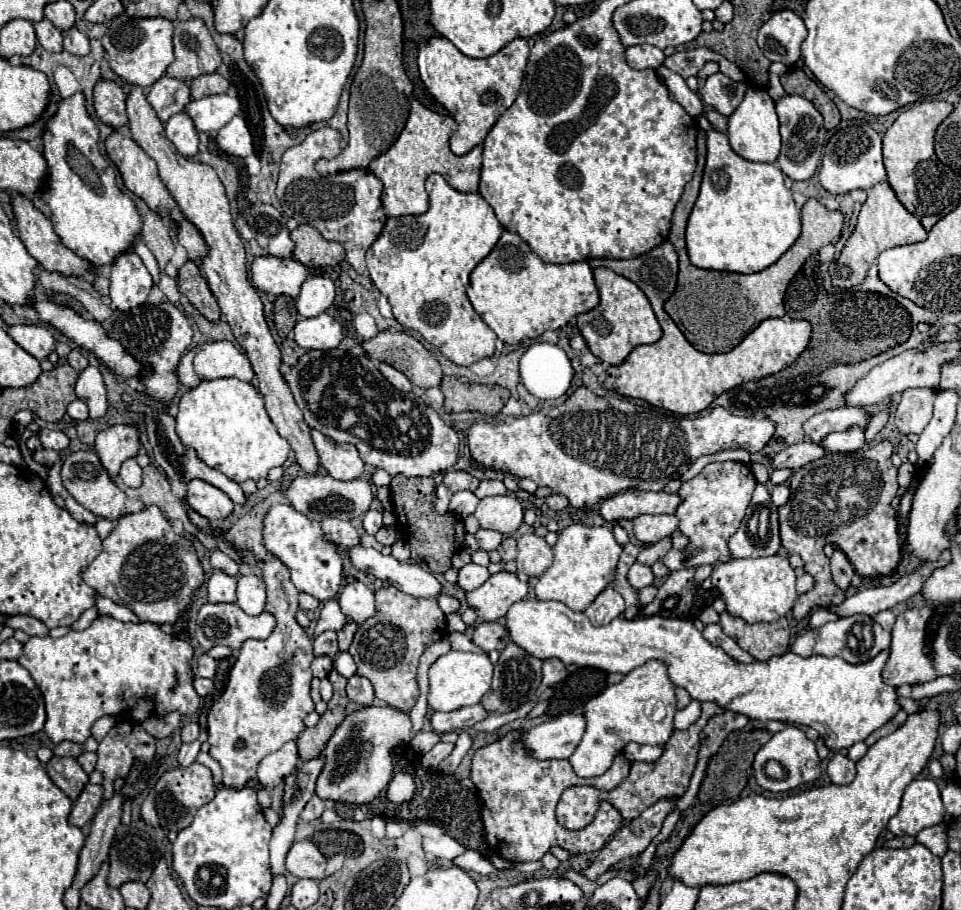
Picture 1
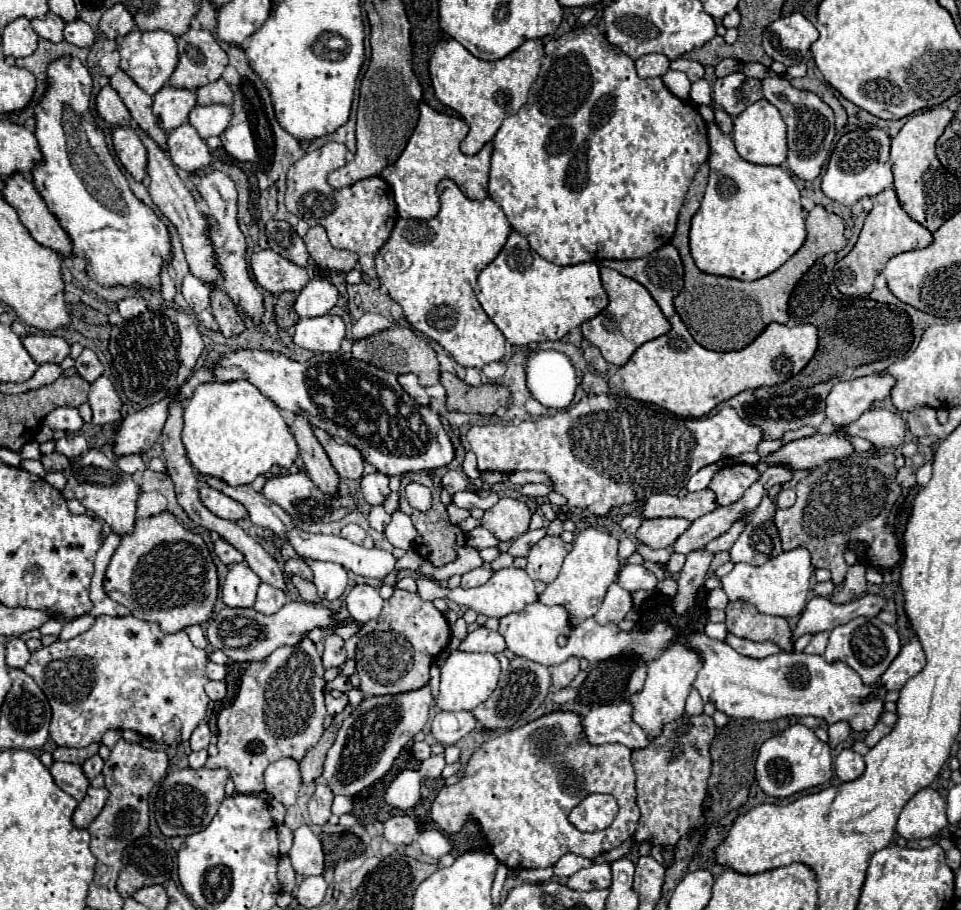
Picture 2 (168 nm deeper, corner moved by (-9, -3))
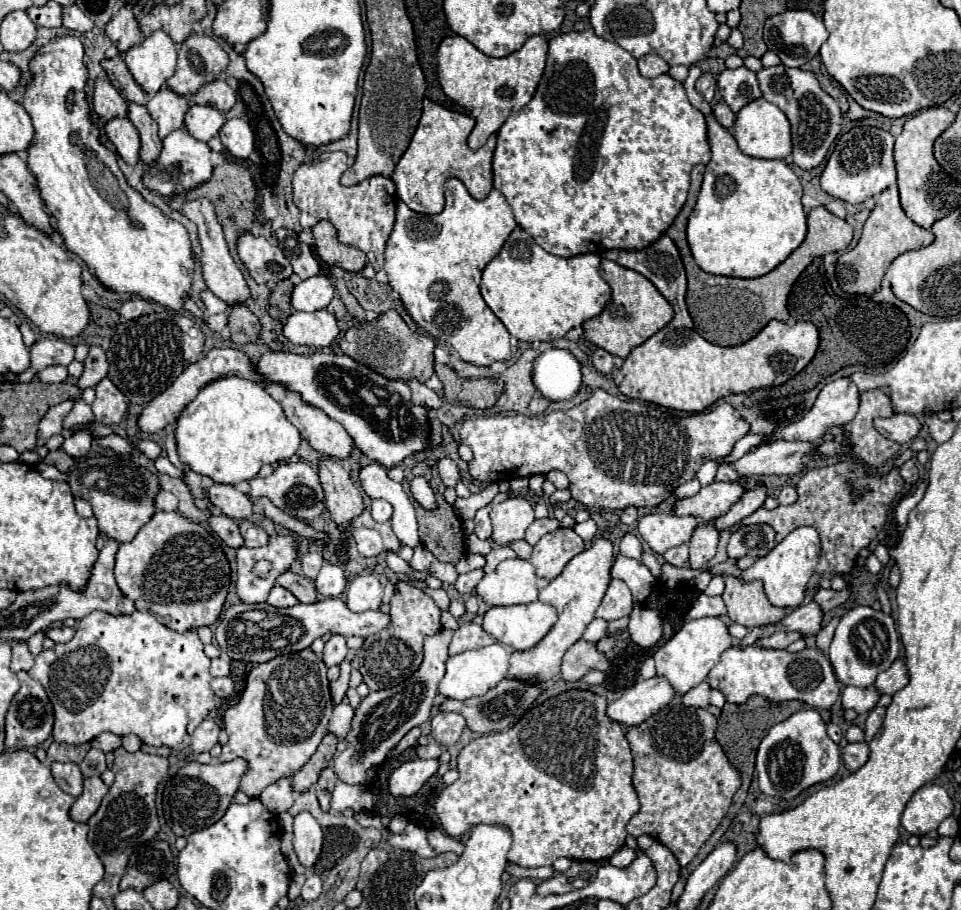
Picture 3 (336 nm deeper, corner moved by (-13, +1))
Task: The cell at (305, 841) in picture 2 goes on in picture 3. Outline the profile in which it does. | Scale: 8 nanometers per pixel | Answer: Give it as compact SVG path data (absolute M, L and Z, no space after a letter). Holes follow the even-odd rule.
M300 812L294 818L294 852L304 868L312 868L322 850L322 828L310 812Z

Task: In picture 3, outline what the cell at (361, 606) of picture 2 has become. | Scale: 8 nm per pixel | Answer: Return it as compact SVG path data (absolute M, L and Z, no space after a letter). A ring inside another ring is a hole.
M360 574L348 584L348 608L352 612L378 610L382 606L382 584L372 574Z

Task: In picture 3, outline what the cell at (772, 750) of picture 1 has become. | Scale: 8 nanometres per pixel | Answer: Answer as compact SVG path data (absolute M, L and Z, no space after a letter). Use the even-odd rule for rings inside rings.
M802 708L788 720L772 726L758 746L758 784L766 796L796 798L802 790L826 782L838 772L840 748L826 734L826 724L814 708Z

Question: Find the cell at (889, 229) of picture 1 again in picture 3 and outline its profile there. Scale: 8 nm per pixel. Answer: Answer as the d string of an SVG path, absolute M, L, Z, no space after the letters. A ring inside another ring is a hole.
M890 186L882 194L876 196L876 206L874 206L872 214L868 216L868 220L864 222L862 236L860 236L860 242L856 244L856 248L852 248L848 254L842 254L838 258L838 264L836 264L838 284L844 292L850 292L850 294L874 294L876 290L880 290L880 280L882 280L886 268L890 266L890 262L898 254L928 246L932 242L934 242L934 234L930 230L924 230L922 226L914 224L904 214L904 210L900 206L898 188Z

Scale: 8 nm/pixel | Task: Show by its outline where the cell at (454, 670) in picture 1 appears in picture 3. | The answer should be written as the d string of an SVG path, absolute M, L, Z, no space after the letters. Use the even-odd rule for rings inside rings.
M492 644L484 646L478 650L466 650L462 654L450 656L446 662L446 674L438 686L438 692L444 698L454 698L454 700L466 700L474 696L484 696L488 690L492 690L500 680L506 678L508 674L508 652L502 644Z

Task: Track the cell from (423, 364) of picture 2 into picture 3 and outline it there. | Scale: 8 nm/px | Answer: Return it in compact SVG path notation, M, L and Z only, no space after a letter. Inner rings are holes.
M388 310L380 318L372 322L358 322L352 326L342 338L340 338L340 350L354 358L360 364L370 366L378 374L384 374L386 378L418 378L420 382L426 382L434 374L434 340L426 334L414 332L408 328L408 324L400 318L396 310Z

